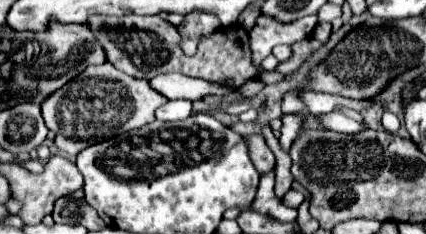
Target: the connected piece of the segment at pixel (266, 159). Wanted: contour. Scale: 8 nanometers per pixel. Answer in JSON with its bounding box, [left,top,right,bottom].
[244,134,276,174]

